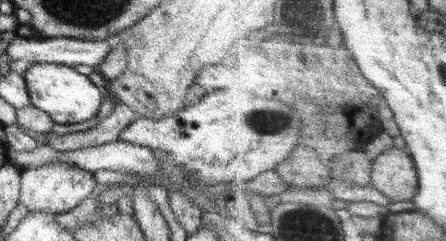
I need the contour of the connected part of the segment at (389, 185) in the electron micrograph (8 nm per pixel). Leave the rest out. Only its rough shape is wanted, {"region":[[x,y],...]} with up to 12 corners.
{"region":[[408,147],[375,159],[372,185],[394,202],[415,199],[421,179]]}

